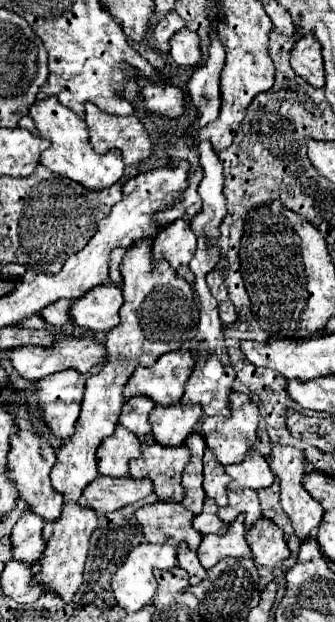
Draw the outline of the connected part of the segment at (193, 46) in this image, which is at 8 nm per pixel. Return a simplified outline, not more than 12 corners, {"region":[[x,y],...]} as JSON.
{"region":[[188,28],[170,38],[170,56],[180,66],[200,62],[198,34]]}

